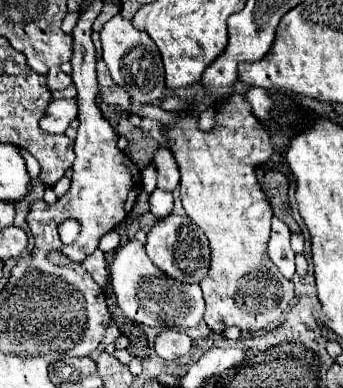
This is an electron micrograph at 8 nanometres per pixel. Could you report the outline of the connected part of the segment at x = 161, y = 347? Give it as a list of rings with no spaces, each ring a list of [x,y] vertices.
[[[164,328],[154,338],[154,350],[164,360],[178,360],[184,354],[188,354],[190,348],[192,348],[192,338],[186,332],[182,332],[182,330]]]

